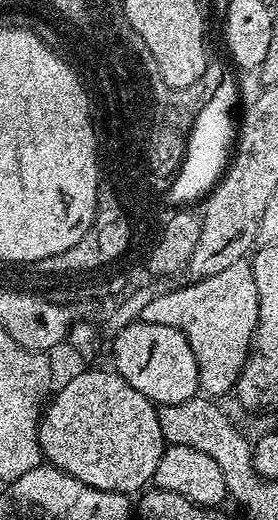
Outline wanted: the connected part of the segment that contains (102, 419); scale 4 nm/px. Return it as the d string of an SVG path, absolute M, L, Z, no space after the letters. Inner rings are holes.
M113 369L82 371L57 391L58 388L45 404L38 424L38 444L43 460L49 466L76 477L76 481L84 481L84 485L92 489L115 491L121 495L141 492L153 480L156 465L160 465L160 457L168 446L160 433L158 407L154 402L144 397L144 393L132 389L132 385L128 385L128 381Z

